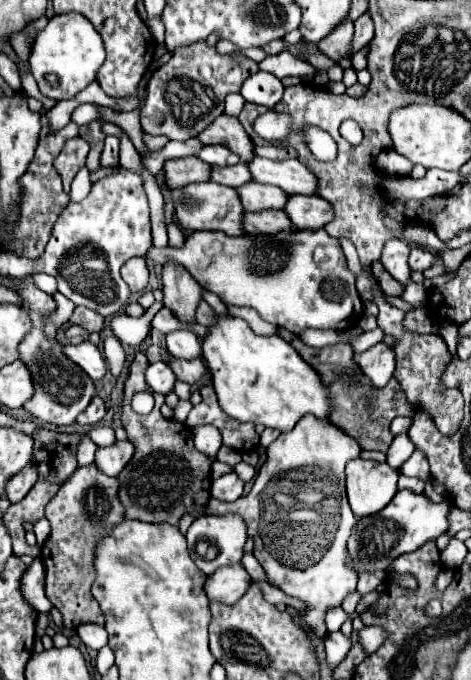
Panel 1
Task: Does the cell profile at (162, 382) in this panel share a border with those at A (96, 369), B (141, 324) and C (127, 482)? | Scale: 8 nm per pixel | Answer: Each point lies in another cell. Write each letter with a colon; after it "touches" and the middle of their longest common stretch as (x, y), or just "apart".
A: apart
B: apart
C: touches (149, 385)

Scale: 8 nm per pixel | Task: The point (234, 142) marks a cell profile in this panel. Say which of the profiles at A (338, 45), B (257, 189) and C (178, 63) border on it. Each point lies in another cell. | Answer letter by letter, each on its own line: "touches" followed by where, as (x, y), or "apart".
A: apart
B: apart
C: touches (211, 123)

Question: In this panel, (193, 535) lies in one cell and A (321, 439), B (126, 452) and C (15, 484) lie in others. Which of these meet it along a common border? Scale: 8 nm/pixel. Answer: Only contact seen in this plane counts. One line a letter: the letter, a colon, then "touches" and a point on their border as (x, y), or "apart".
A: touches (235, 513)
B: apart
C: apart

